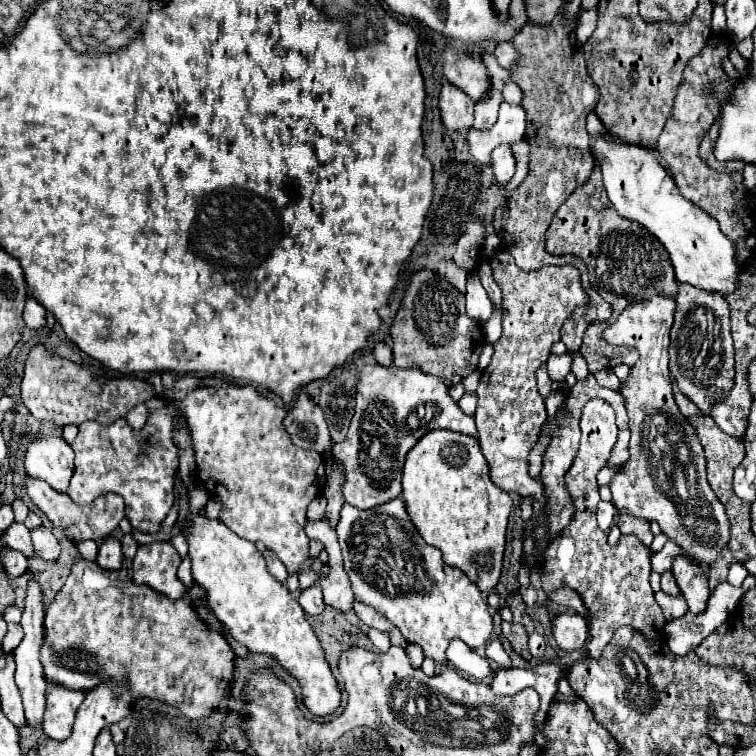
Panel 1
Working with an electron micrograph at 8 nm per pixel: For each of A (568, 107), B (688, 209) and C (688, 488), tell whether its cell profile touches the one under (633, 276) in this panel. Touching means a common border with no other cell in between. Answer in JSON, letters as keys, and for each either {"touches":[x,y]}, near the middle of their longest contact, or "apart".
{"A":{"touches":[558,209]},"B":{"touches":[637,223]},"C":{"touches":[648,299]}}

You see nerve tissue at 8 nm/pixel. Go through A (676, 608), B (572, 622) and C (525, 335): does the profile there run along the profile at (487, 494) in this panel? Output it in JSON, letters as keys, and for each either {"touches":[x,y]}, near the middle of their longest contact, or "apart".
{"A":"apart","B":"apart","C":{"touches":[489,467]}}

